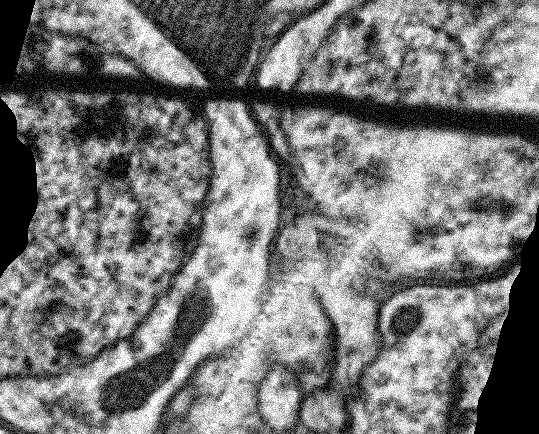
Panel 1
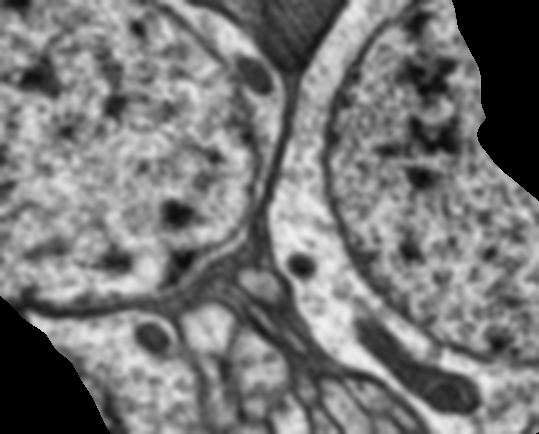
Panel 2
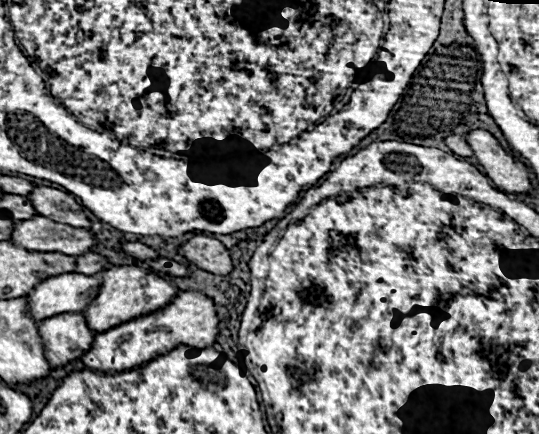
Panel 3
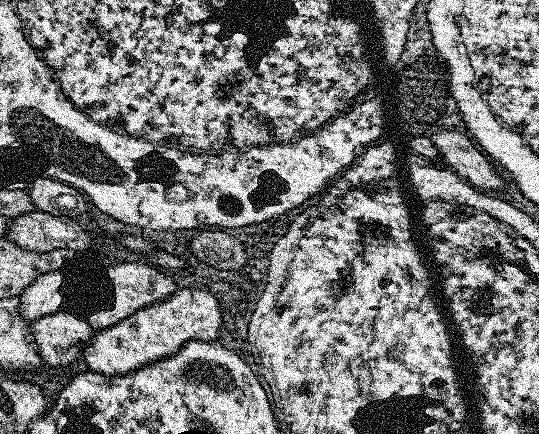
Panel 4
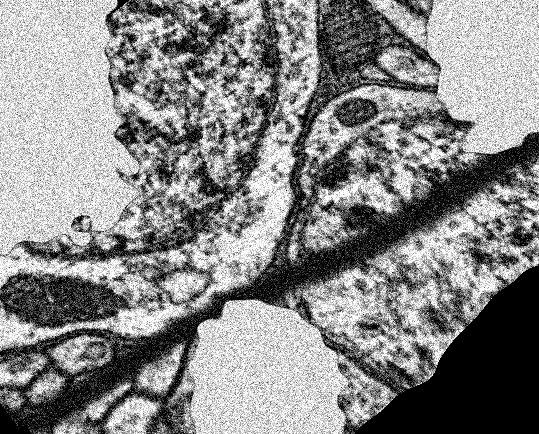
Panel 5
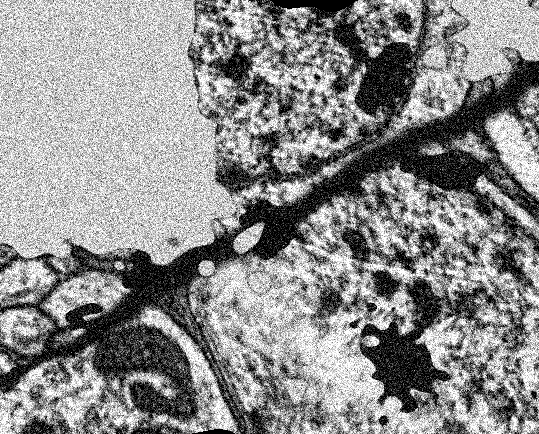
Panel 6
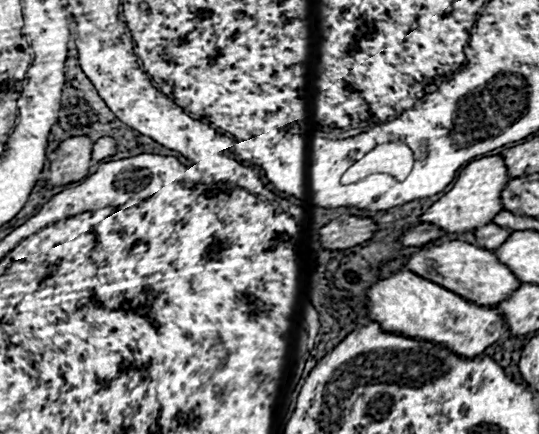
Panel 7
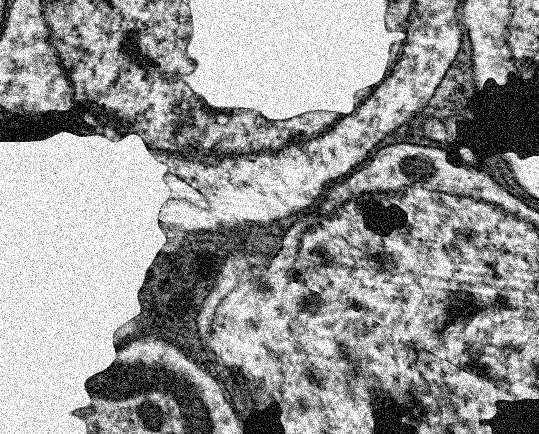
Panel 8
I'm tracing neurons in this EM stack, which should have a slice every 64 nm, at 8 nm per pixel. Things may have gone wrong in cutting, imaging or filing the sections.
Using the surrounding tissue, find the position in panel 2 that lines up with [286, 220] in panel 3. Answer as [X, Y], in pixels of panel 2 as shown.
[259, 203]

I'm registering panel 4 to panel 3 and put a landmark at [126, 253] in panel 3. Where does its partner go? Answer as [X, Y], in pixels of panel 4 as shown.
[135, 250]

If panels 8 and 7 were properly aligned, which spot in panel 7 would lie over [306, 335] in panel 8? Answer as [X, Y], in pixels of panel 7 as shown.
[266, 343]

